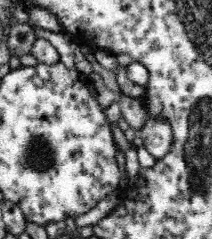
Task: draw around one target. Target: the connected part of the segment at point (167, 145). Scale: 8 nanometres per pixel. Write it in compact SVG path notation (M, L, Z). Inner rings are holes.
M148 115L147 121L138 133L143 146L158 162L171 150L173 131L167 119L153 119Z

